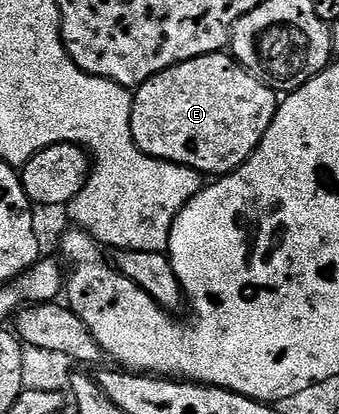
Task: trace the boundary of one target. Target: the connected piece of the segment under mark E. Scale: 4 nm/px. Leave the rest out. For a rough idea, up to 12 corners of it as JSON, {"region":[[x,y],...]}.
{"region":[[215,51],[135,88],[132,136],[204,177],[236,171],[277,92]]}

